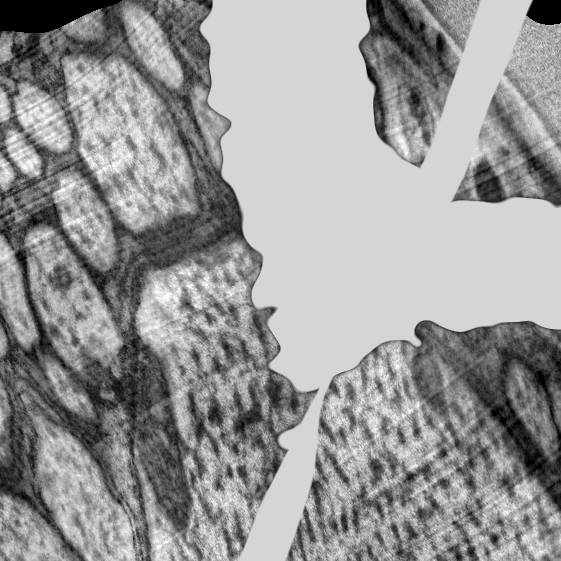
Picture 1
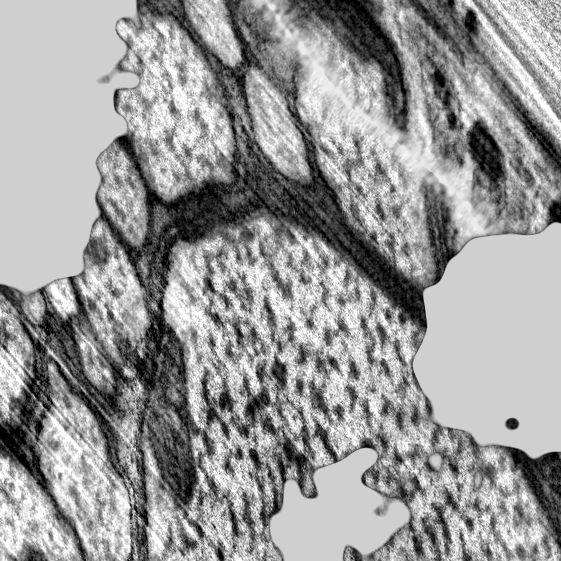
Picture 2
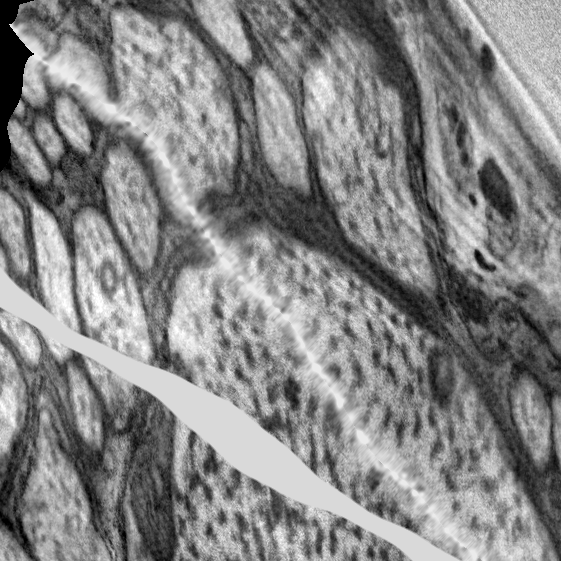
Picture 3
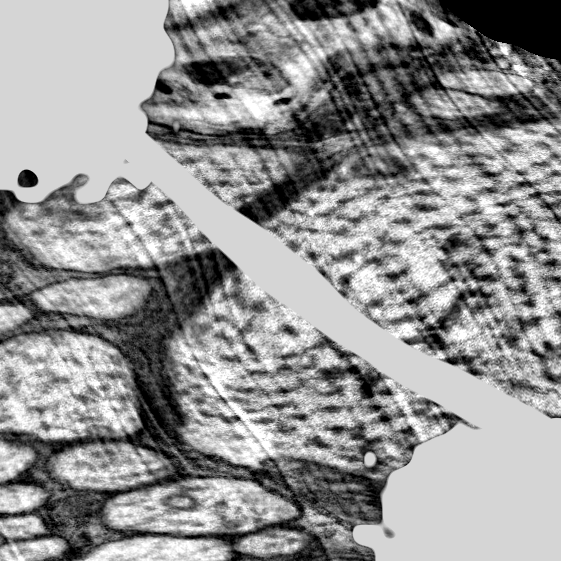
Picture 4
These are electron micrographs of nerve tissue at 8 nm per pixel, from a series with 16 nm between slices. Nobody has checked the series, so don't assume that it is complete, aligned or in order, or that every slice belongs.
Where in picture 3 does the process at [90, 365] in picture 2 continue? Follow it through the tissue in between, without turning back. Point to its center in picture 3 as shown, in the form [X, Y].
[91, 425]

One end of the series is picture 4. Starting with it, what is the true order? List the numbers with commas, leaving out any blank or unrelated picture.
4, 3, 2, 1

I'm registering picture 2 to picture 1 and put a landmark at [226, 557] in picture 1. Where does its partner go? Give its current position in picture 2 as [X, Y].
[229, 536]

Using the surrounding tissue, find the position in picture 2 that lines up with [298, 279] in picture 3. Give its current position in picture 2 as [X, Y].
[298, 266]

